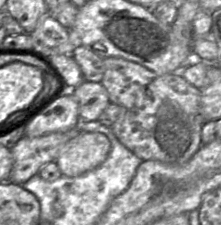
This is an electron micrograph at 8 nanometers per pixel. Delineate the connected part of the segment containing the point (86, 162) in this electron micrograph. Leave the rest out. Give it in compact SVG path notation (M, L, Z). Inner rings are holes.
M80 131L56 159L61 175L77 177L101 165L111 150L108 137Z

